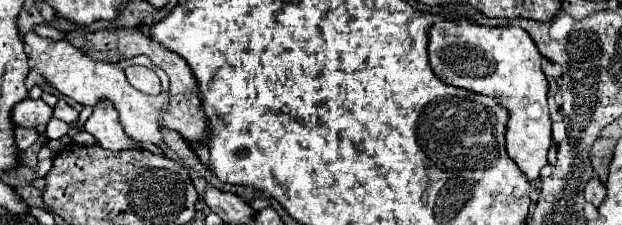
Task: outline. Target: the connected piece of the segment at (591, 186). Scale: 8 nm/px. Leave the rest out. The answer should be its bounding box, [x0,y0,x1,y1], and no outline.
[585,177,605,207]

